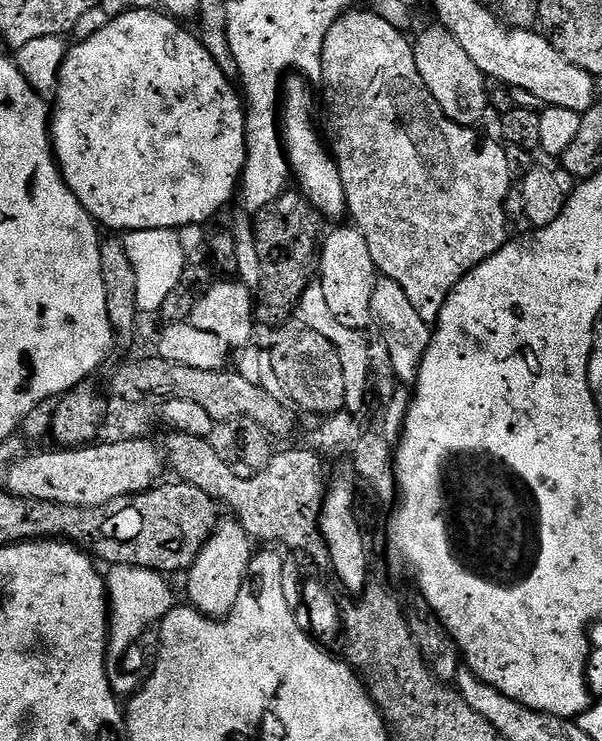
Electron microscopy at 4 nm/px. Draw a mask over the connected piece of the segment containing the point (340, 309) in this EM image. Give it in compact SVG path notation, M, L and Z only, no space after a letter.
M354 226L348 228L336 228L332 233L323 237L320 246L320 259L318 261L318 283L322 286L322 295L326 297L326 303L330 306L330 310L334 314L334 318L338 318L338 322L342 322L342 326L350 326L350 330L359 332L367 329L368 323L373 323L372 314L372 298L374 296L374 286L378 279L376 263L374 258L370 258L370 246L366 246L366 238Z

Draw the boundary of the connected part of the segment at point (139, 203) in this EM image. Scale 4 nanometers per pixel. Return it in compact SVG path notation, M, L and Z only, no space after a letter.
M134 10L130 14L122 14L121 16L114 16L109 19L106 26L102 26L102 30L98 30L98 34L94 34L90 38L85 40L76 40L75 43L65 51L64 53L64 65L60 71L60 82L54 93L54 99L56 99L56 108L54 104L54 111L50 116L50 139L52 141L52 147L54 149L54 155L56 157L57 164L60 165L60 174L63 176L64 181L68 183L68 188L78 198L78 202L82 202L82 206L92 216L92 219L96 221L97 225L103 226L105 229L113 228L113 233L127 234L130 232L137 232L138 230L154 230L155 228L171 228L173 230L181 230L180 228L188 228L191 224L200 224L203 220L208 220L228 199L232 194L237 193L238 185L241 183L244 175L244 163L248 157L248 147L246 146L246 140L244 138L244 114L246 111L245 105L242 103L242 96L239 91L236 92L232 89L233 81L222 72L218 66L218 62L211 57L206 50L201 37L190 33L184 29L183 23L177 22L173 17L165 14L160 10Z

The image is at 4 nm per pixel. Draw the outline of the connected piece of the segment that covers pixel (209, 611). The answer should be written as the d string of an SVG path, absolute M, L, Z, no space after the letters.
M221 519L212 532L212 537L202 546L198 558L187 569L188 600L187 603L197 608L203 616L223 618L229 616L238 602L238 594L242 594L244 579L250 575L254 541L248 536L241 524L235 519Z

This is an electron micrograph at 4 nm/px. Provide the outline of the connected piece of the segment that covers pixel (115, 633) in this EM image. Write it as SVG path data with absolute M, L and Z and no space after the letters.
M112 566L106 572L106 591L110 605L110 631L108 634L109 661L123 661L124 652L131 644L137 643L148 627L159 625L164 616L177 603L172 588L165 577L148 568L125 568Z

